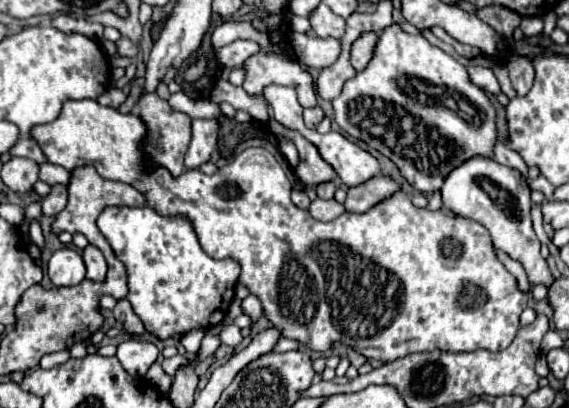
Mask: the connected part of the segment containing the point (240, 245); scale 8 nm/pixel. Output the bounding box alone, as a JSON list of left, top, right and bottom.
[32,99,530,361]

